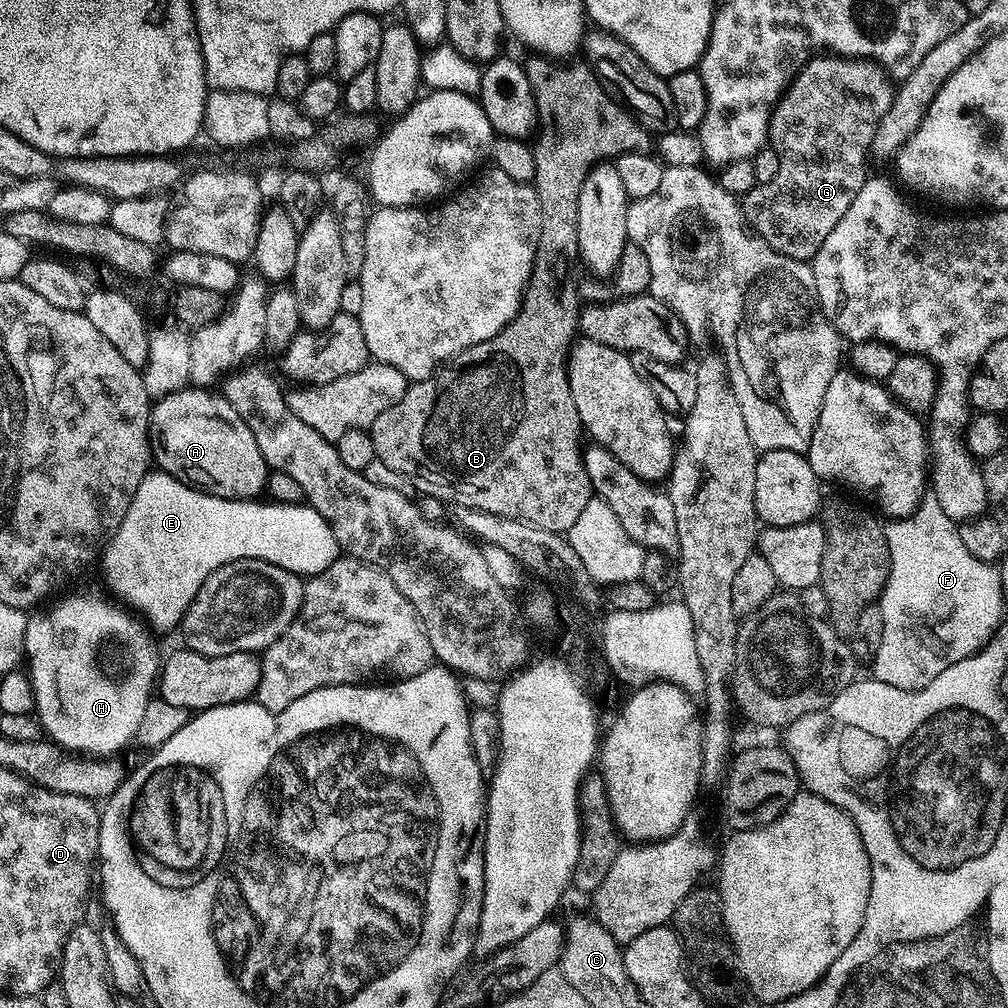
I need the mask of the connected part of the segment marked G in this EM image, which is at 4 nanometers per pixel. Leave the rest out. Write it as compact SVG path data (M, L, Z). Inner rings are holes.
M816 54L804 61L799 72L780 93L768 119L767 143L778 154L778 174L771 182L757 184L742 198L747 227L795 260L811 261L818 254L838 218L850 210L850 202L869 179L868 156L884 115L892 105L894 84L883 66L858 56Z

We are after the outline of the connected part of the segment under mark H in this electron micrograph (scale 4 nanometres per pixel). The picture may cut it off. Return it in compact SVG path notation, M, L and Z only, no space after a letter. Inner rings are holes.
M68 596L65 600L57 602L53 608L48 608L45 612L37 611L28 616L28 625L24 631L24 656L26 657L26 668L32 671L32 684L30 680L30 696L36 699L35 715L40 721L43 735L47 737L53 745L61 749L69 748L69 753L85 752L88 758L112 758L115 752L120 752L129 743L136 739L136 731L142 722L142 714L146 711L146 706L154 698L154 689L158 684L158 677L162 667L162 652L156 649L156 640L151 636L149 625L145 623L139 615L131 616L124 608L119 608L116 604L111 604L108 600L103 600L100 596Z

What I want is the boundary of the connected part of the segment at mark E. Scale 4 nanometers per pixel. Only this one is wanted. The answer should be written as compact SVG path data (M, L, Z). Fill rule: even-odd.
M149 470L142 478L138 490L134 490L126 518L122 518L122 526L118 526L102 556L102 564L104 560L104 568L112 579L113 588L144 610L143 615L153 629L172 628L183 621L202 582L206 582L206 578L210 578L210 574L223 564L235 560L265 560L274 566L282 566L282 570L290 570L301 578L307 578L329 568L341 555L330 526L322 514L311 511L307 503L259 504L260 502L256 498L223 500L221 496L212 496L198 488L191 488L170 474Z

